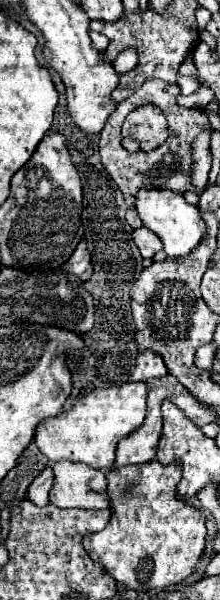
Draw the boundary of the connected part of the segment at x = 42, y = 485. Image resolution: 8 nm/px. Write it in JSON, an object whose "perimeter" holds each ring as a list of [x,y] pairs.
{"perimeter":[[[46,466],[46,470],[30,484],[28,500],[32,500],[36,506],[46,506],[48,504],[48,492],[52,488],[52,480],[54,480],[54,474],[52,474],[50,466]]]}

